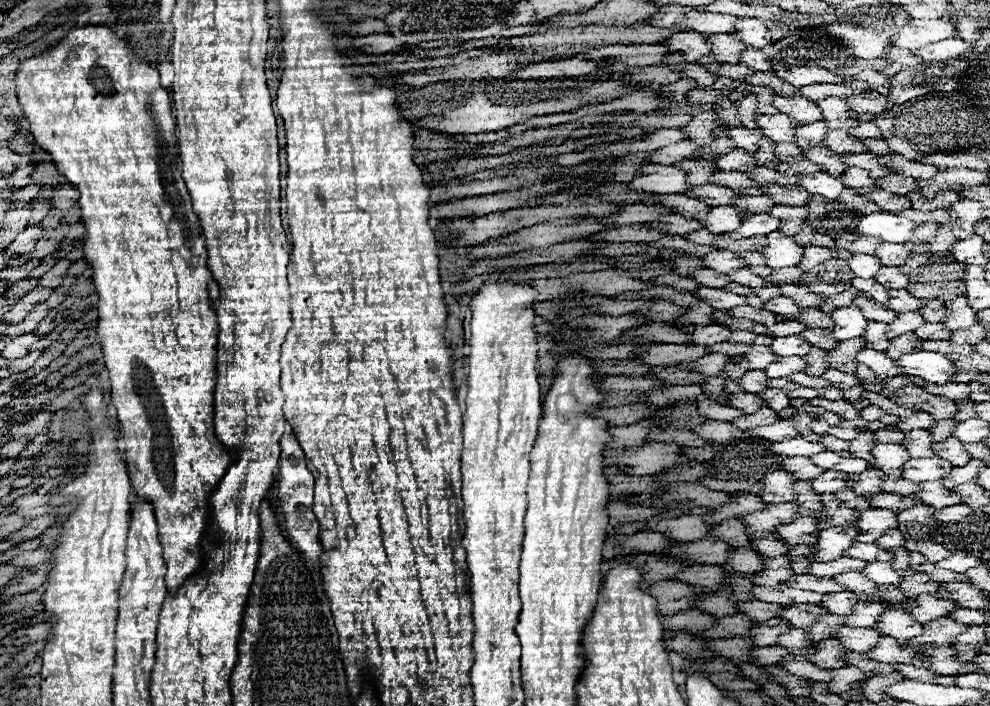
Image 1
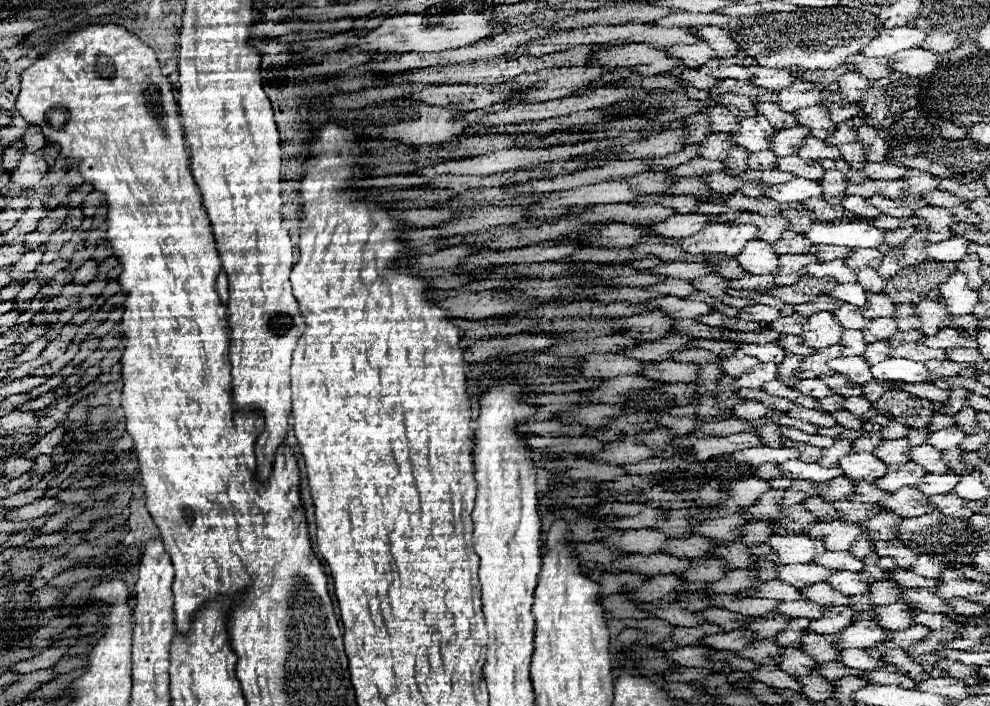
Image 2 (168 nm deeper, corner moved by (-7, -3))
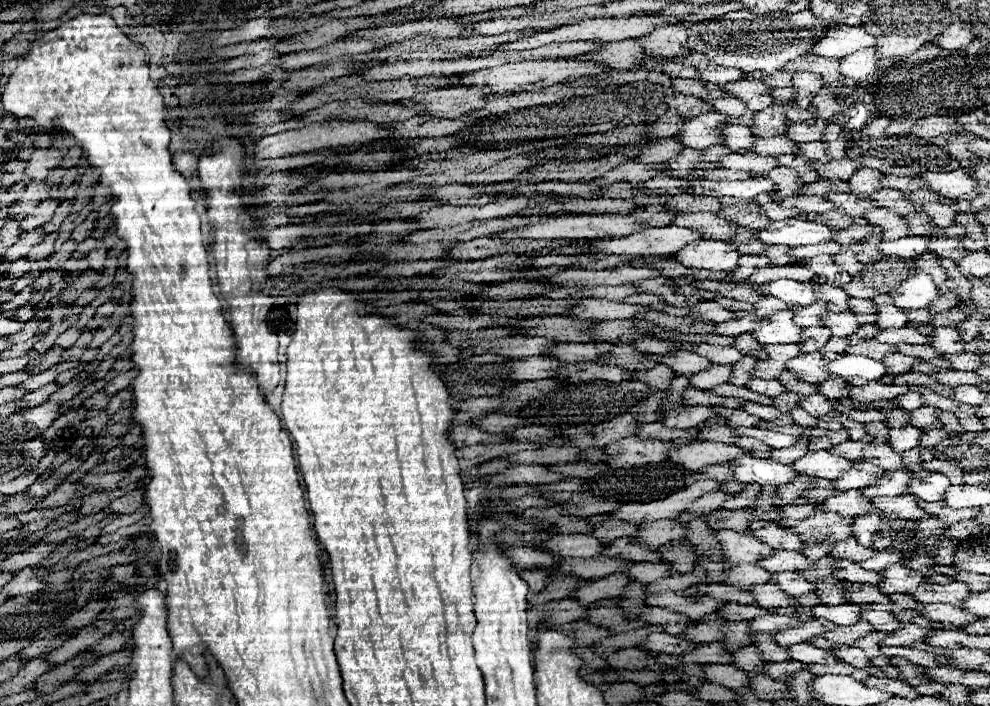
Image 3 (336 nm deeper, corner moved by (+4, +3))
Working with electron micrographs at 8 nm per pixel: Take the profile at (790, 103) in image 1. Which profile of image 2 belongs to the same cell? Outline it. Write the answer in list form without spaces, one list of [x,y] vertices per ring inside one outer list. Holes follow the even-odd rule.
[[[757,104],[757,112],[763,114],[765,118],[769,118],[769,122],[775,126],[775,130],[781,130],[781,128],[791,128],[791,126],[797,126],[795,118],[791,118],[791,114],[783,112],[777,104]]]

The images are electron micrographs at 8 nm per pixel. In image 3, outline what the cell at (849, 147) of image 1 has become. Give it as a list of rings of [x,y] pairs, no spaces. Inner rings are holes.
[[[774,136],[774,138],[758,138],[754,142],[756,154],[760,156],[780,156],[780,154],[798,154],[798,144],[792,142],[786,136]]]

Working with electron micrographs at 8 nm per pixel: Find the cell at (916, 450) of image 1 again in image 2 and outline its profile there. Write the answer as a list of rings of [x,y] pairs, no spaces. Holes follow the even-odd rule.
[[[899,438],[899,440],[885,440],[881,442],[875,450],[873,450],[873,456],[879,458],[881,462],[885,464],[901,464],[901,462],[907,462],[907,452],[909,446],[907,446],[907,438]]]

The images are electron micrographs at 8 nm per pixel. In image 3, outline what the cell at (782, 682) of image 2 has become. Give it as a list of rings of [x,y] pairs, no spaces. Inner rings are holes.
[[[710,664],[706,666],[706,680],[718,682],[728,688],[740,688],[740,686],[750,686],[750,678],[746,676],[742,668],[736,668],[734,664]]]

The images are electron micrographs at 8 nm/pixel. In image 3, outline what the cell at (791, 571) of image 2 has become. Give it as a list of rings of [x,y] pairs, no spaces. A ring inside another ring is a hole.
[[[740,564],[740,566],[732,566],[726,570],[728,578],[724,580],[726,584],[732,584],[736,588],[750,588],[752,584],[764,584],[766,580],[770,580],[772,576],[776,576],[774,572],[758,566],[758,564]]]

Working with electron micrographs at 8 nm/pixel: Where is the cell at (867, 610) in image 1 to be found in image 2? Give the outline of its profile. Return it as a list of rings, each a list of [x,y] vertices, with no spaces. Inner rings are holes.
[[[843,606],[843,612],[831,610],[831,612],[825,612],[821,618],[811,620],[807,630],[815,634],[837,634],[851,624],[851,616],[853,616],[853,610]]]

